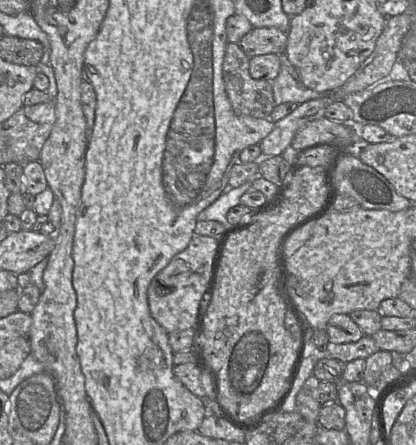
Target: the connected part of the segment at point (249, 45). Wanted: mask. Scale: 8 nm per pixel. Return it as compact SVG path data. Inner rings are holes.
M275 27L252 28L244 35L239 45L245 54L253 56L263 54L281 54L286 52L288 33Z

